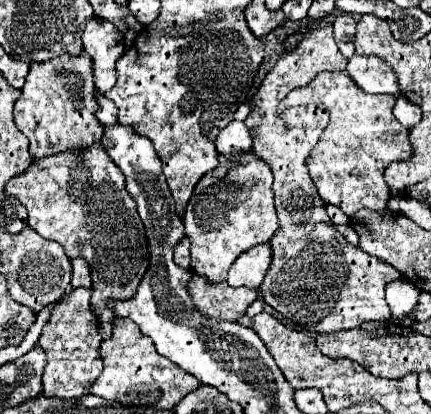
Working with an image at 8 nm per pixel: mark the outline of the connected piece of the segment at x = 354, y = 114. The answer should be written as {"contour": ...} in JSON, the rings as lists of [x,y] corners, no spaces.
{"contour":[[[346,70],[318,74],[312,84],[292,90],[282,102],[284,108],[310,102],[326,104],[330,122],[306,158],[306,166],[320,198],[326,204],[338,206],[346,216],[362,208],[384,210],[390,200],[390,188],[384,180],[386,166],[412,158],[412,146],[408,140],[410,128],[402,126],[392,114],[396,100],[386,94],[376,96],[364,92],[348,76]]]}

